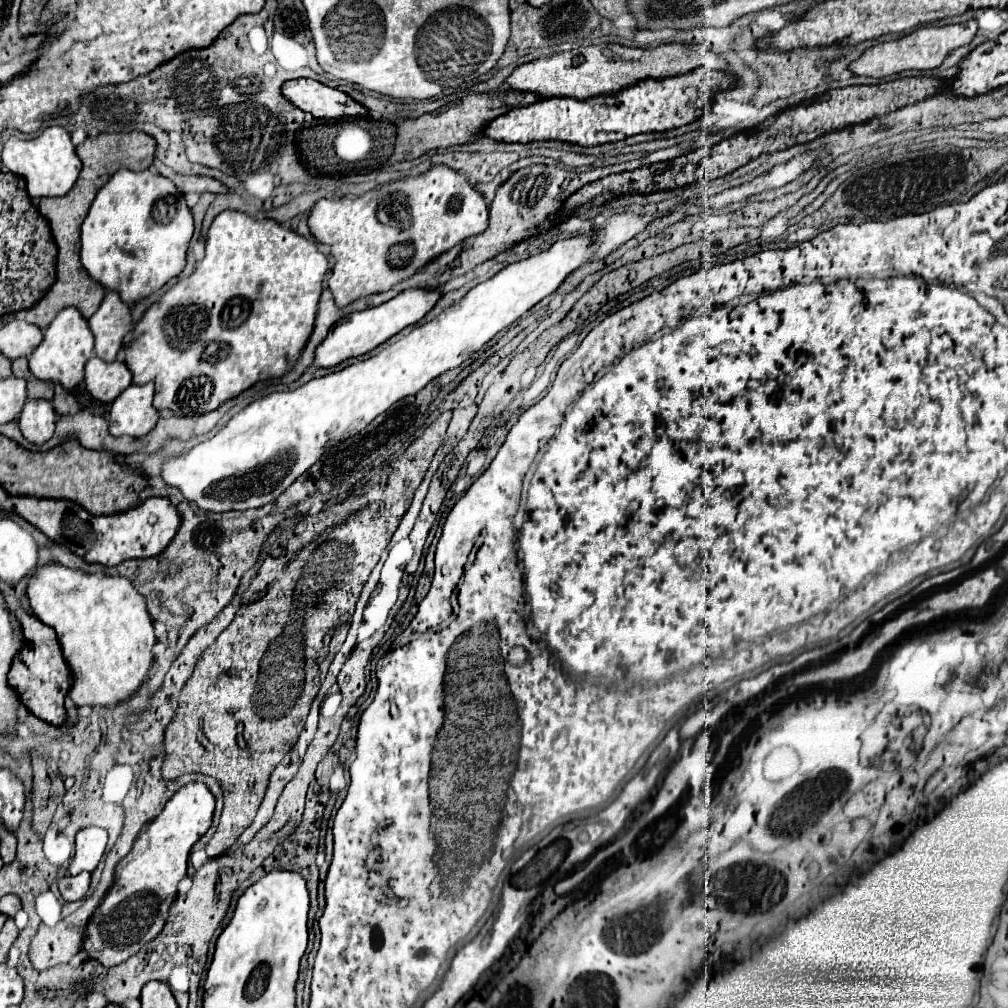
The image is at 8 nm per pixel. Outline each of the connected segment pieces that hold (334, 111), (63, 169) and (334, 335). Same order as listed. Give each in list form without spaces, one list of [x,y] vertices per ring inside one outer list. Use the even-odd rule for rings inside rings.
[[[308,78],[284,82],[282,96],[296,108],[310,112],[314,118],[342,118],[368,114],[362,104],[358,104],[344,92]]]
[[[48,126],[40,136],[30,140],[20,140],[16,136],[10,138],[2,150],[2,164],[6,170],[26,180],[26,190],[32,198],[64,196],[74,186],[82,168],[82,162],[70,142],[70,134],[62,126]]]
[[[410,290],[410,292],[402,292],[398,298],[392,298],[376,308],[368,308],[362,312],[352,312],[350,316],[342,318],[330,332],[328,336],[318,344],[316,354],[314,354],[314,362],[312,366],[316,368],[332,368],[348,358],[356,358],[360,354],[368,354],[372,352],[376,346],[384,344],[388,338],[392,338],[394,334],[398,334],[400,330],[404,330],[406,326],[416,324],[420,318],[424,318],[424,314],[436,304],[436,300],[440,298],[440,292],[422,292],[422,290]]]

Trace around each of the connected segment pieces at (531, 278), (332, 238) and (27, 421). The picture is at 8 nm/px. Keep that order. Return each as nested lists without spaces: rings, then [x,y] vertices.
[[[614,214],[606,220],[600,232],[592,232],[590,236],[574,236],[568,240],[558,240],[552,248],[532,256],[528,260],[516,262],[500,270],[490,280],[474,286],[460,302],[446,308],[438,318],[416,326],[408,336],[386,346],[382,352],[370,356],[368,360],[356,362],[340,372],[332,372],[322,378],[314,378],[308,384],[292,390],[292,392],[274,392],[260,400],[254,400],[250,406],[240,410],[236,416],[228,420],[214,436],[196,444],[194,448],[182,452],[180,456],[166,456],[162,462],[160,476],[162,480],[178,488],[182,496],[196,504],[206,512],[228,512],[228,510],[248,510],[260,508],[274,502],[298,476],[302,476],[328,448],[340,444],[342,440],[358,434],[364,430],[378,414],[386,412],[394,402],[416,394],[428,382],[438,378],[440,374],[460,366],[466,362],[474,352],[478,352],[488,340],[492,340],[498,332],[506,330],[512,322],[516,322],[524,312],[528,312],[534,304],[542,298],[550,296],[562,280],[576,270],[580,264],[592,258],[604,258],[614,248],[636,236],[644,230],[644,226],[654,216],[632,216],[632,214]]]
[[[436,164],[420,176],[408,176],[404,180],[396,180],[384,184],[376,190],[366,192],[360,198],[340,198],[340,200],[318,200],[308,216],[308,226],[312,236],[330,248],[336,264],[332,268],[332,276],[328,280],[330,290],[338,306],[348,306],[350,302],[390,290],[398,282],[408,280],[428,262],[454,248],[462,240],[476,236],[488,226],[488,208],[484,196],[454,168]]]
[[[26,400],[18,424],[26,440],[42,444],[54,434],[56,418],[58,416],[48,400]]]

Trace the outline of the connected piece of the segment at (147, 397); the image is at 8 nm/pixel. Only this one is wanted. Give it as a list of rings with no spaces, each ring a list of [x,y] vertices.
[[[130,384],[110,408],[110,434],[112,436],[134,436],[148,434],[158,422],[158,410],[152,406],[154,384],[144,386]]]

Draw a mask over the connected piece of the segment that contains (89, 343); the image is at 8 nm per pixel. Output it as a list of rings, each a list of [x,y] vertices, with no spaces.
[[[64,308],[52,320],[52,324],[44,330],[44,340],[40,346],[28,356],[30,372],[40,380],[60,382],[66,390],[72,390],[84,380],[84,364],[90,360],[94,352],[94,336],[88,328],[86,318],[76,308]]]

